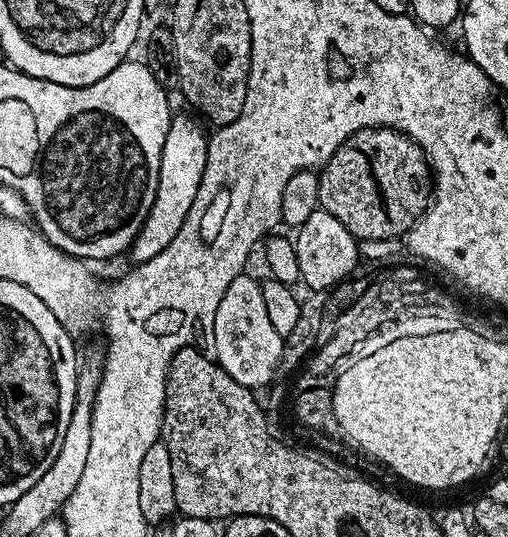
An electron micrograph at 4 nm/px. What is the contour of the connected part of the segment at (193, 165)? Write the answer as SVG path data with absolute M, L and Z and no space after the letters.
M173 114L168 121L168 132L162 145L160 162L154 167L154 187L156 192L152 195L152 204L144 215L144 224L136 235L136 240L131 240L126 255L133 260L133 264L148 263L158 257L178 237L190 209L194 205L194 197L198 197L198 185L202 181L202 173L206 167L208 156L209 136L204 135L200 128L201 120L188 115Z

